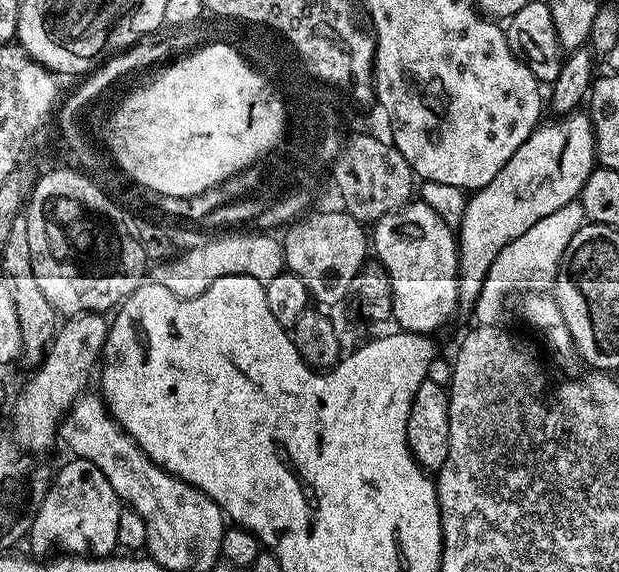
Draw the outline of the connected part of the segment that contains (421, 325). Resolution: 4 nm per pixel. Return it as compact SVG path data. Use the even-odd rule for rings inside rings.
M410 202L398 212L376 221L371 228L371 248L385 267L393 295L393 320L406 332L437 334L456 314L459 240L449 224L429 204Z

